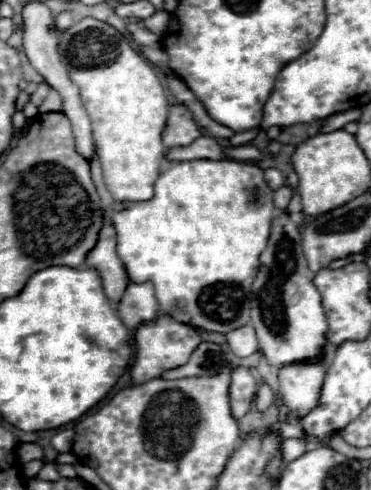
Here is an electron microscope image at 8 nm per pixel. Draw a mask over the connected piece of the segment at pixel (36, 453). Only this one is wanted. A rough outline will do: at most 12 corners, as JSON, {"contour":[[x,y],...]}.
{"contour":[[34,443],[20,445],[16,453],[22,465],[44,457],[42,447]]}

